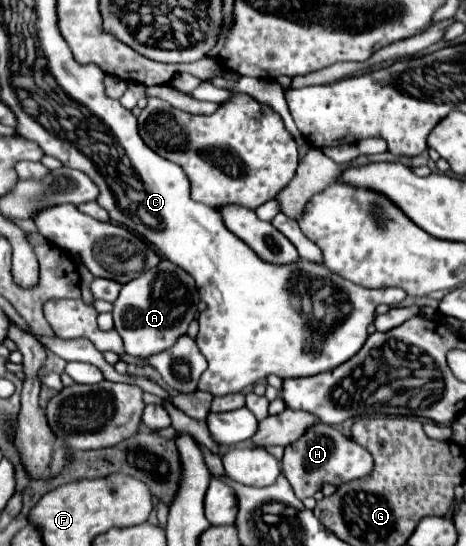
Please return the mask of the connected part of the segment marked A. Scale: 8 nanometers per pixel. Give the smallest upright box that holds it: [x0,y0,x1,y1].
[113,260,199,358]

